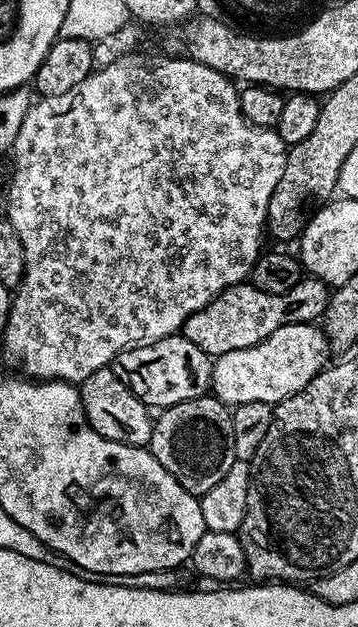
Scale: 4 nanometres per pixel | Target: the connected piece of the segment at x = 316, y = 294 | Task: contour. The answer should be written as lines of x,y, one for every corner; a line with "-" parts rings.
311,276
295,283
291,291
283,291
283,295
259,291
252,283
232,285
222,291
214,301
207,303
207,307
188,317
179,333
195,343
195,347
209,354
210,358
216,359
219,355
227,355
227,351
243,351
243,347
255,347
263,343
263,339
279,331
279,327
307,325
324,318
330,294
330,286

